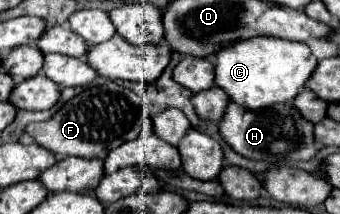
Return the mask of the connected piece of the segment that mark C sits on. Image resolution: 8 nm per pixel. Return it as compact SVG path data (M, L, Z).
M254 37L238 41L230 47L222 47L214 55L214 83L228 93L230 101L246 109L262 109L276 103L290 103L304 87L308 75L312 75L316 63L318 61L306 43Z

